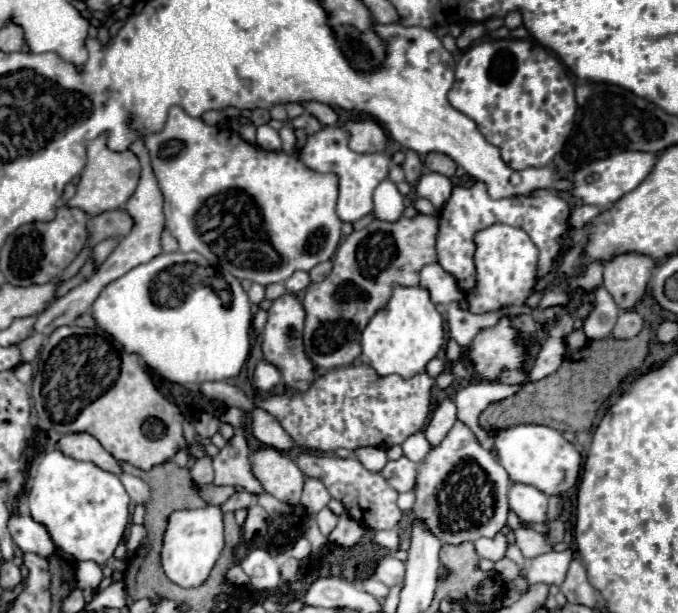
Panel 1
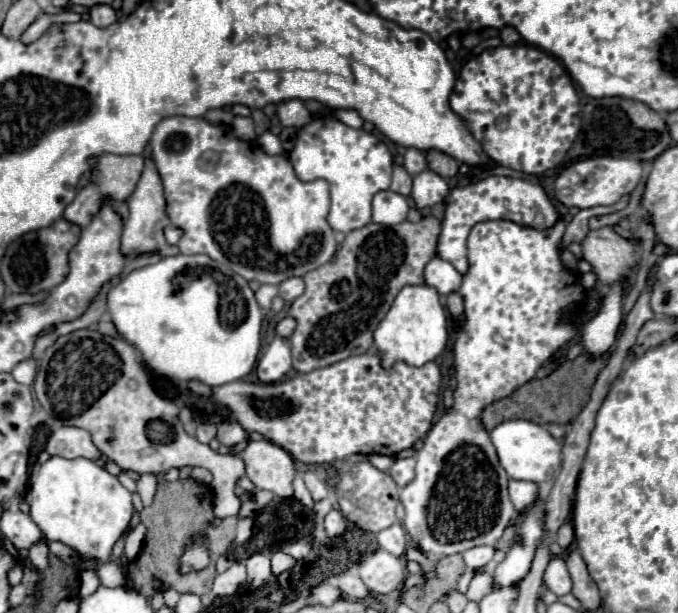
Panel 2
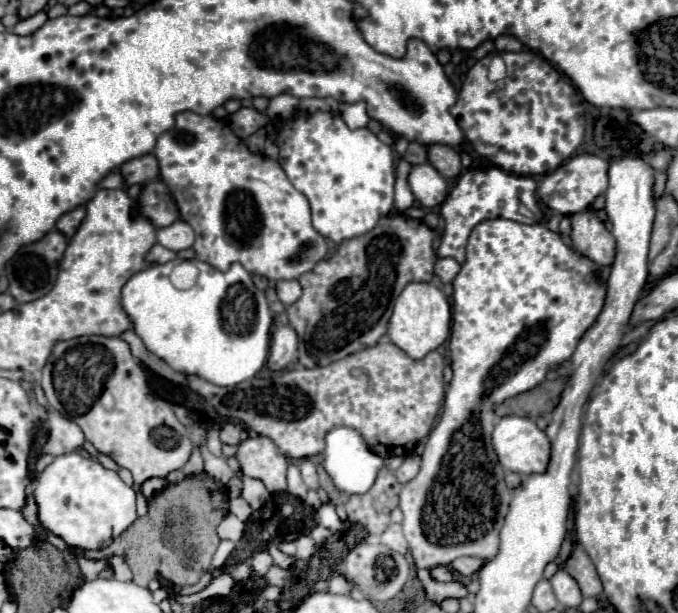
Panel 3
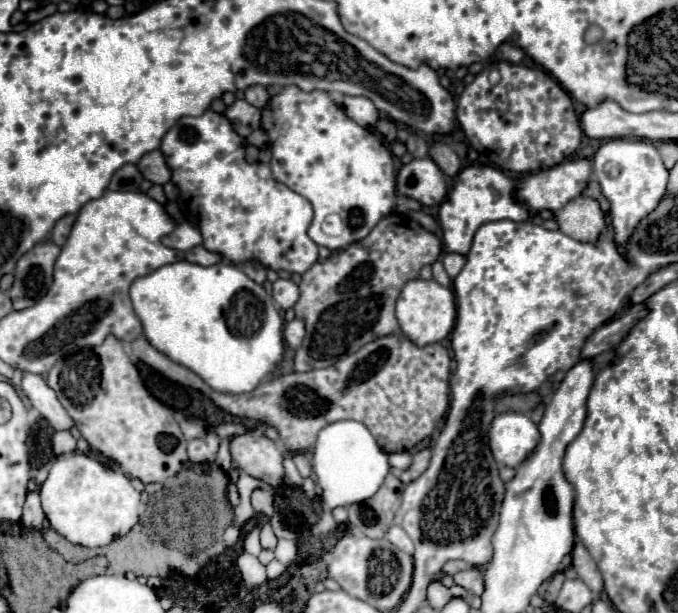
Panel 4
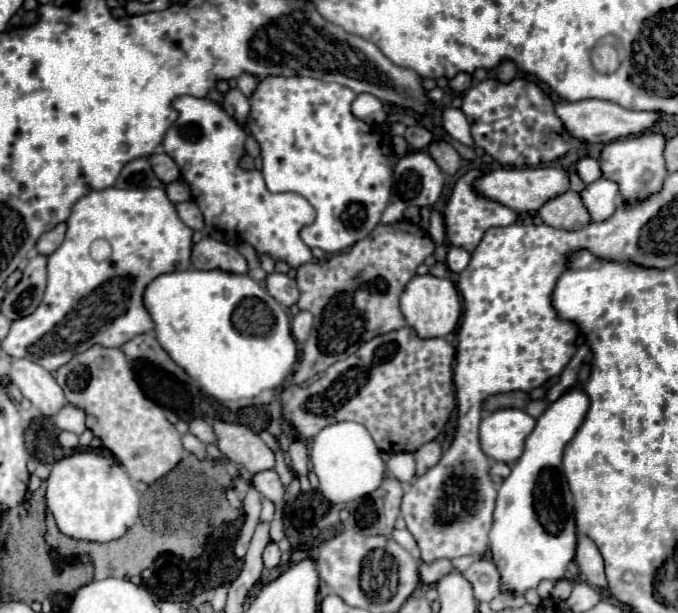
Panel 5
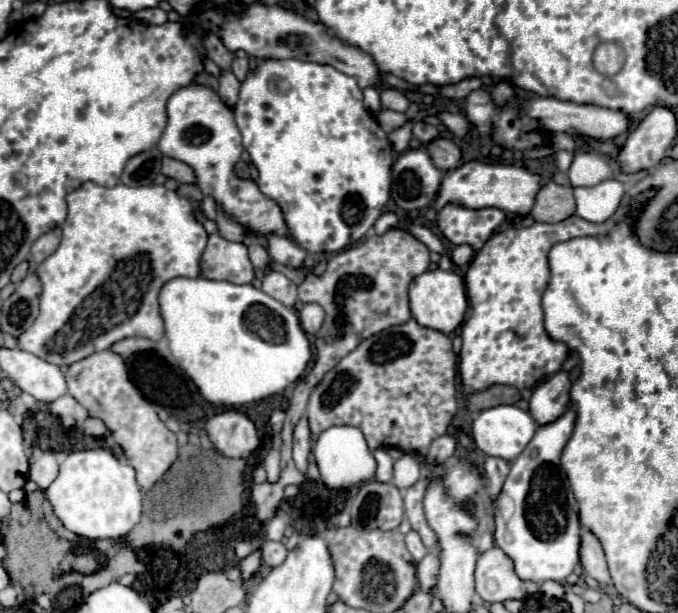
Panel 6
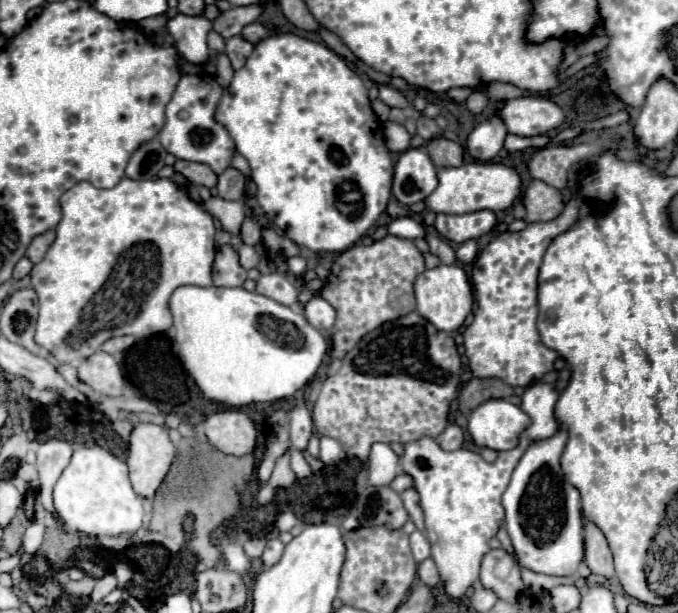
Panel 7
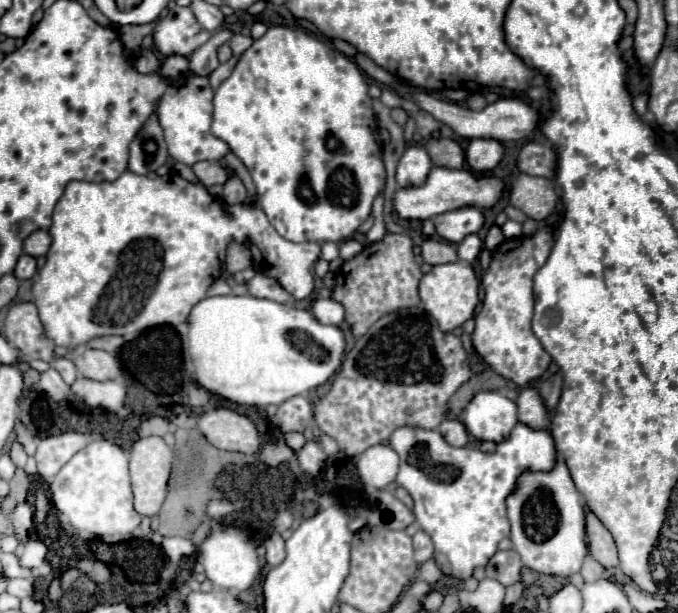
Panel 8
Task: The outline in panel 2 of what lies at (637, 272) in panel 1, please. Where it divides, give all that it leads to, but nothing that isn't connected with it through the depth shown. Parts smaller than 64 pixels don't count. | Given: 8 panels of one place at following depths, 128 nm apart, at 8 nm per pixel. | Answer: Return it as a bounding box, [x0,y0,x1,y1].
[580,226,640,286]

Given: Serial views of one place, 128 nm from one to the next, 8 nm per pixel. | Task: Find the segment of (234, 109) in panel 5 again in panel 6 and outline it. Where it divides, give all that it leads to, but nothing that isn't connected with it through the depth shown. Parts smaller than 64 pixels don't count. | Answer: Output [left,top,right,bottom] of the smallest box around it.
[218,70,240,106]

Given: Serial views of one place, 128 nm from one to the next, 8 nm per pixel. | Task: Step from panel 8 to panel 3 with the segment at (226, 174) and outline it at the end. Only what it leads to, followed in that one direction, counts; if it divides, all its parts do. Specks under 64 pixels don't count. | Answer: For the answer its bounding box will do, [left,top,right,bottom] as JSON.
[120,154,160,184]

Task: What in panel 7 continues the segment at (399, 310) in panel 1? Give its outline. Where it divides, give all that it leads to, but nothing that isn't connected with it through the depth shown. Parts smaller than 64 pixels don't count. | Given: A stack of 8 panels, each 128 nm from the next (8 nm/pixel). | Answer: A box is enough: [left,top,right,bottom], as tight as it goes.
[414,264,474,332]

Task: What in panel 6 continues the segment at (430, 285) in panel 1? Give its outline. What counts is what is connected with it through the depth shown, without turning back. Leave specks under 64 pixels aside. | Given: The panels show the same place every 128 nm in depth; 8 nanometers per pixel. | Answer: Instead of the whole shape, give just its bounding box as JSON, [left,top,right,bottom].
[452,244,474,266]

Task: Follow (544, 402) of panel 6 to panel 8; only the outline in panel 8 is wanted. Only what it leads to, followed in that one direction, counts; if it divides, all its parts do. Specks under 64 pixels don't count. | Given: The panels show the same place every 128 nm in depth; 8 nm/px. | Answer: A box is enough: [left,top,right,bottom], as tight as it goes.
[518,388,550,428]

